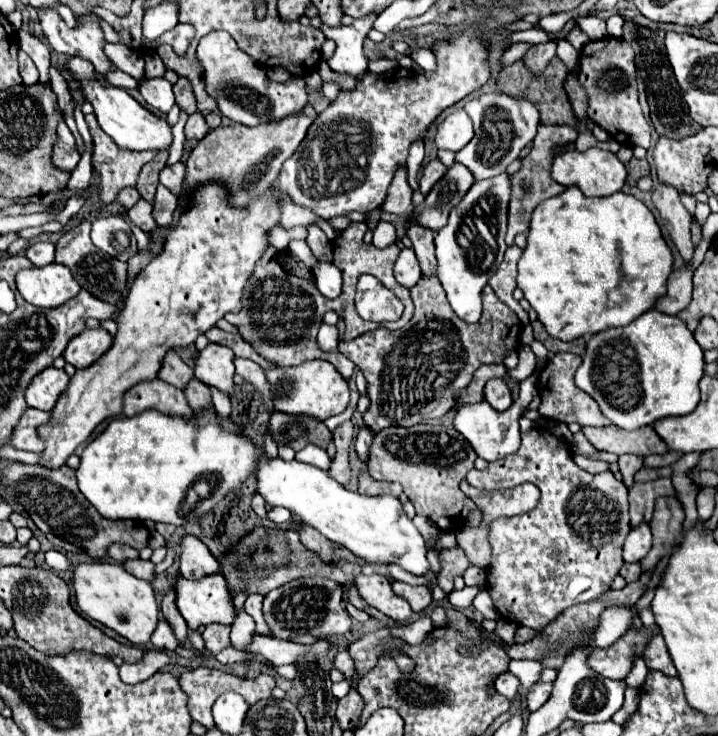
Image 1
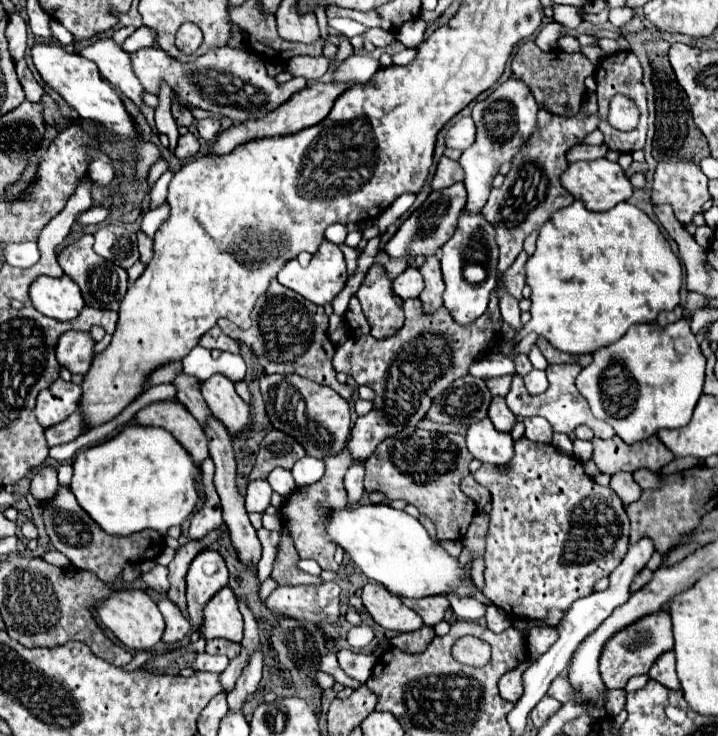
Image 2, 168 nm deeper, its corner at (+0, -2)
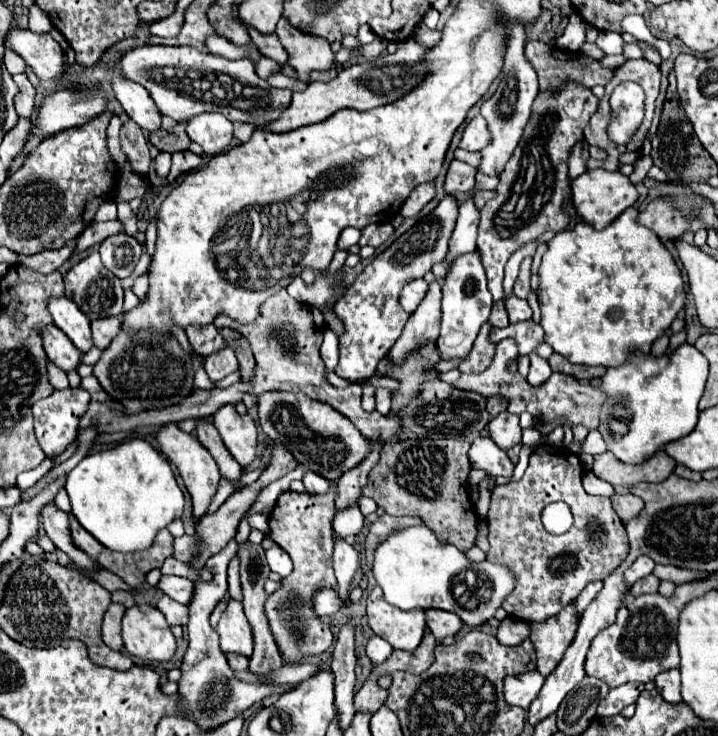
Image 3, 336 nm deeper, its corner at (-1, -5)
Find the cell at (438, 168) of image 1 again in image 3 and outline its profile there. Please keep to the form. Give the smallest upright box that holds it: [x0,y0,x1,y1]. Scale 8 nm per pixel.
[445,159,477,195]

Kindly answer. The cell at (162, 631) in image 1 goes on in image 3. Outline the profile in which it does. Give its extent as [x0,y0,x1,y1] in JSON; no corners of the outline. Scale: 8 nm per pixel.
[157,595,189,625]

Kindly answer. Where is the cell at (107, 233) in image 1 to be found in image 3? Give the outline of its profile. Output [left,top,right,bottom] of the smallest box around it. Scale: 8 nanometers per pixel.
[99,233,141,279]

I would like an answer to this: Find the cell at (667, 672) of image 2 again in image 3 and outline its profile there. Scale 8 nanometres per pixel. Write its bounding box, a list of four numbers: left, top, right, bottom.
[655,669,683,705]

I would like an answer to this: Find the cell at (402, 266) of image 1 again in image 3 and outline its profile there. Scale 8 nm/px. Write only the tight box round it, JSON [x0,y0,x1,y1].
[399,279,427,315]

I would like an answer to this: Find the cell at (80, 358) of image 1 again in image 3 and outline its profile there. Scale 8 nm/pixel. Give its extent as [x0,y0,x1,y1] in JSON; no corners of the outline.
[37,325,81,371]

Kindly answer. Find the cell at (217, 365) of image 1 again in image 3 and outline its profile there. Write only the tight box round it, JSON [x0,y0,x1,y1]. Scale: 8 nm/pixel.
[213,407,257,467]

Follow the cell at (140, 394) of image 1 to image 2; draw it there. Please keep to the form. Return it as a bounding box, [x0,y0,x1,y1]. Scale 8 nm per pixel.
[134,400,208,464]

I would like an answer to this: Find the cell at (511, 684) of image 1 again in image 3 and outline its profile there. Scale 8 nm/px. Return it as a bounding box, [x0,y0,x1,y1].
[505,671,543,709]

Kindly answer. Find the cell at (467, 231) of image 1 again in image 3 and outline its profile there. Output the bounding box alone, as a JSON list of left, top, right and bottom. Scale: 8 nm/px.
[437,251,493,361]

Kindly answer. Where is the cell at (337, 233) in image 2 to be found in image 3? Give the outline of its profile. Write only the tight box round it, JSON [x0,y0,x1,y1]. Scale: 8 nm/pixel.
[339,229,361,249]

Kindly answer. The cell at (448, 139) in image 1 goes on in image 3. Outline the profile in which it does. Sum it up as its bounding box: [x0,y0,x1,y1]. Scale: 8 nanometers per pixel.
[459,115,491,151]

